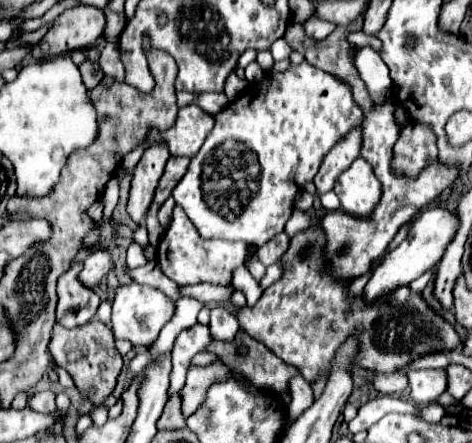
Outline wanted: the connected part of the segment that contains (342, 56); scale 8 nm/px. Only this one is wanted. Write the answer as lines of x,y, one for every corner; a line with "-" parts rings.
354,19
350,25
338,25
338,27
334,29
334,33
330,33
330,35
328,35
326,39
322,39
322,41
312,41
312,39
306,39
304,29
302,29
296,21
292,21
292,23
286,27
284,39
286,39
286,43
288,43
294,51
304,53
304,57
306,57
306,61
308,61
310,65
314,65
314,67
318,67
318,69
322,69
322,71
326,71
326,73
332,73
332,75
338,77
340,81
348,83
350,89
352,89
352,95
354,95
356,105
358,105
364,113
368,113
368,111
372,109
374,101
372,101
372,97
370,97
370,93
368,93
366,83
360,79
360,75
358,75
358,71
356,71
356,67
354,67
354,45
348,43
348,35
350,35
352,31
360,31
360,21
358,21
358,19

